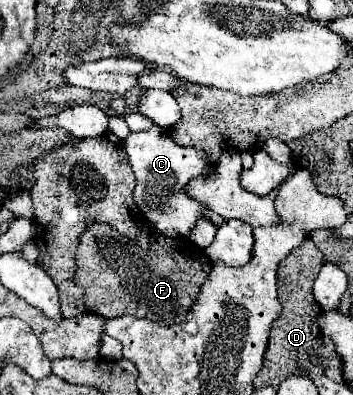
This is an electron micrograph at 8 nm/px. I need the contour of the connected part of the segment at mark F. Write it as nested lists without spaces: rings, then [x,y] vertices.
[[[93,224],[81,236],[75,282],[85,290],[87,310],[103,318],[131,314],[163,326],[179,324],[211,274],[205,250],[195,250],[187,238],[151,234],[151,248],[141,250],[107,224]]]

